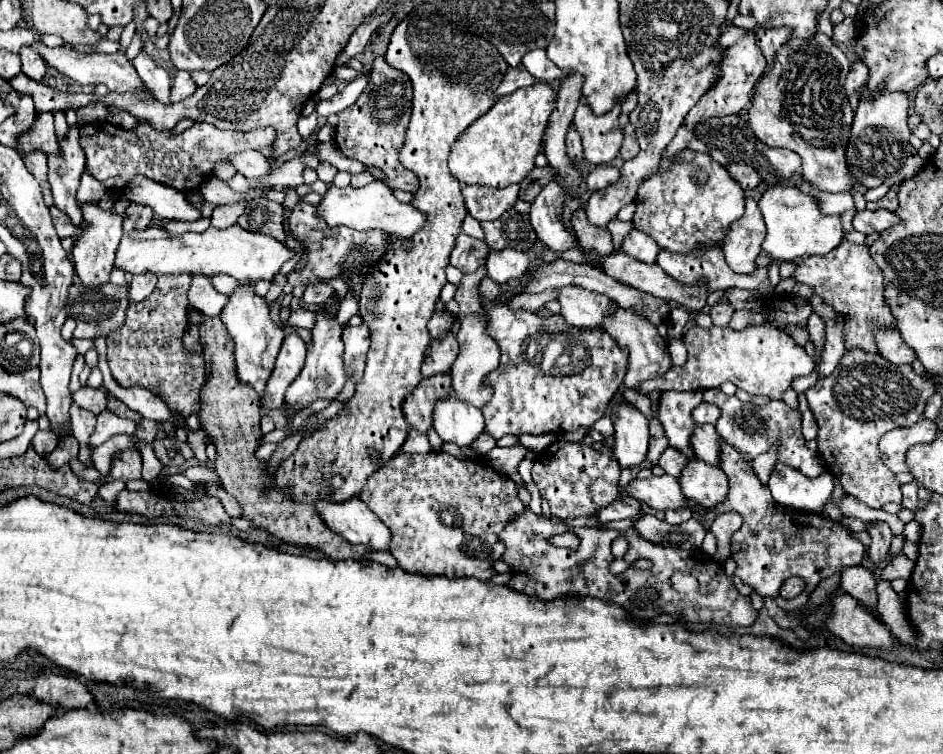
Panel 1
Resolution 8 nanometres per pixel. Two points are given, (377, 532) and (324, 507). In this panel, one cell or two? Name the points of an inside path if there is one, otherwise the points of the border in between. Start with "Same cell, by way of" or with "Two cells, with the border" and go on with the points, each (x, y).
Same cell, by way of (351, 515)

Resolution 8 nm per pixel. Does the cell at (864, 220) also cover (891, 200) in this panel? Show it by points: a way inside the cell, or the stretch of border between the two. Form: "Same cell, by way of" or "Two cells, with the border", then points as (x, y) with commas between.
Two cells, with the border (867, 209), (877, 210), (883, 208), (895, 212)

